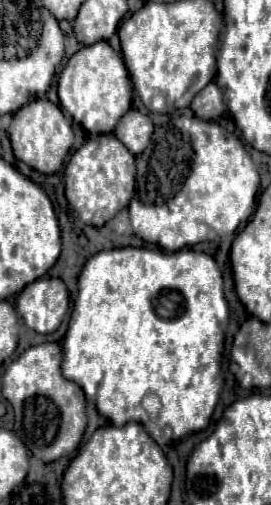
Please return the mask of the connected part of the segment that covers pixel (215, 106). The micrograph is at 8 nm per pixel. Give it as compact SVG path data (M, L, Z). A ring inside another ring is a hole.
M210 82L208 86L204 86L192 100L190 108L194 110L194 114L202 120L216 120L224 110L226 110L226 104L222 100L222 92L220 88Z

